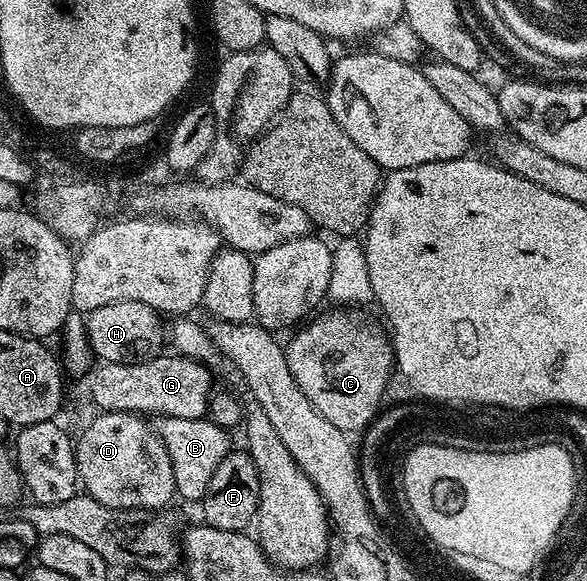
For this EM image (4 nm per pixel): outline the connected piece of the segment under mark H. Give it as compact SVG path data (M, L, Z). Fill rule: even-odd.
M113 301L113 305L101 305L101 309L86 312L87 337L94 358L105 363L143 363L147 359L156 359L165 351L165 323L163 327L162 321L160 312L141 301Z

